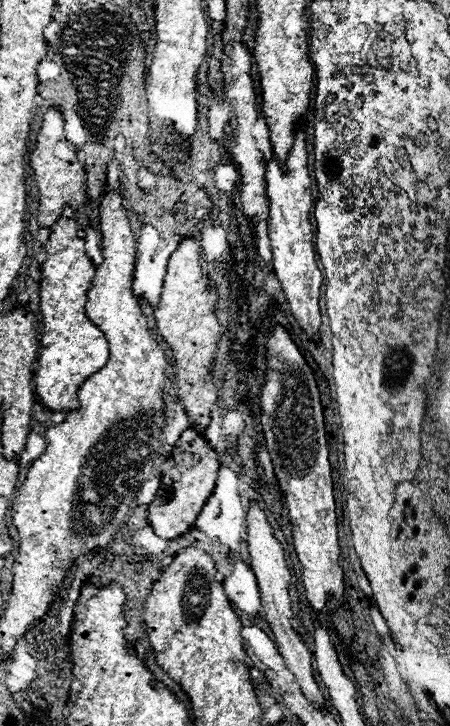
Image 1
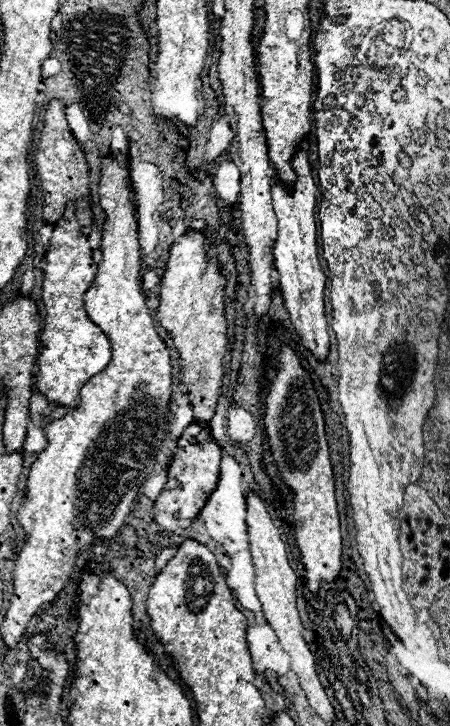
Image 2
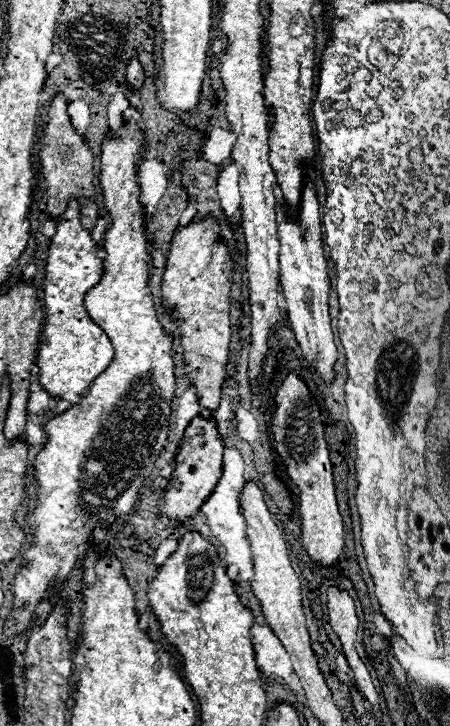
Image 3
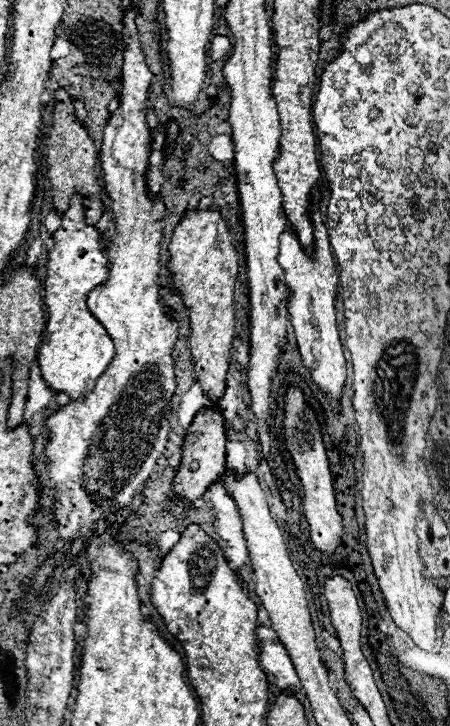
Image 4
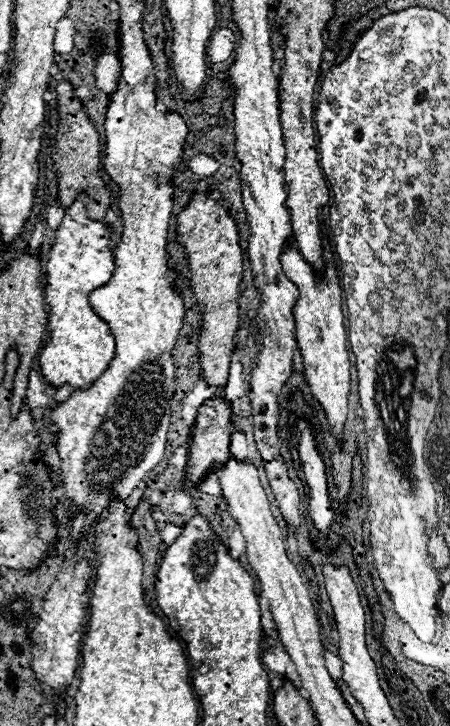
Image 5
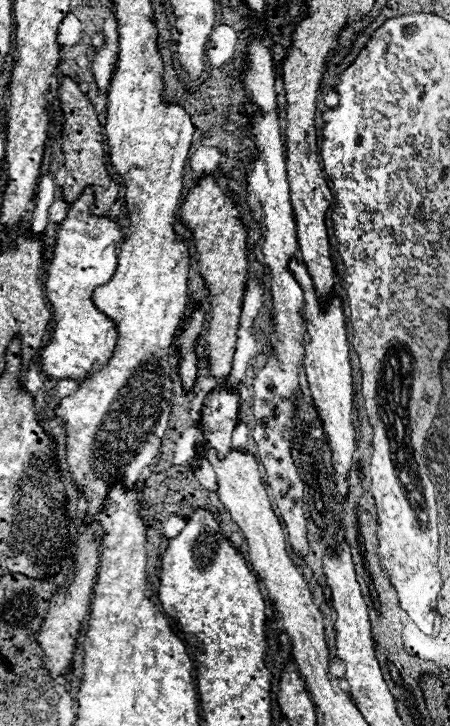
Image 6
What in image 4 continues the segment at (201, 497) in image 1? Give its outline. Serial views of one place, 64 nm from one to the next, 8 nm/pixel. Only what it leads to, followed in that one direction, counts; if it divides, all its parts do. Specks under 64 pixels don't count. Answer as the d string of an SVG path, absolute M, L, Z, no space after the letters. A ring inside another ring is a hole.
M212 406L202 408L196 416L192 426L188 428L184 446L182 446L182 464L174 478L174 494L184 496L190 504L196 502L212 480L222 476L226 470L226 428L224 428L224 414Z

